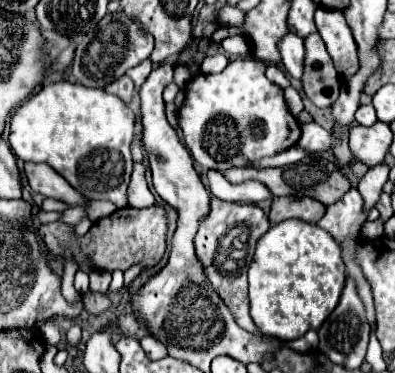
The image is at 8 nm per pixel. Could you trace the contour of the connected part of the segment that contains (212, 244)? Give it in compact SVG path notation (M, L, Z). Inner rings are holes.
M212 199L210 207L212 209L210 209L208 217L202 221L202 225L194 237L196 255L202 261L212 287L222 297L222 301L230 307L238 325L250 333L260 333L248 313L246 271L248 271L248 265L252 263L252 255L254 255L258 239L270 229L270 221L264 215L264 211L252 203L228 203L228 201Z

